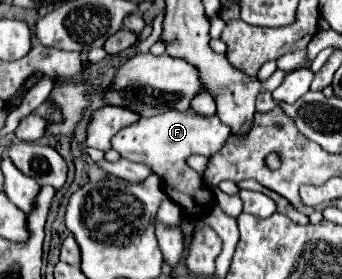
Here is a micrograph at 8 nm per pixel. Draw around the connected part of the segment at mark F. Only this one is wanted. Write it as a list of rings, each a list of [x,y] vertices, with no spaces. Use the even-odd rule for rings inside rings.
[[[193,110],[165,112],[161,116],[139,118],[131,126],[121,128],[113,136],[111,148],[117,150],[127,160],[137,160],[153,168],[153,174],[157,174],[163,180],[165,194],[177,206],[181,206],[187,218],[199,218],[213,208],[215,198],[213,192],[203,184],[203,176],[187,166],[187,158],[191,154],[217,152],[217,148],[223,146],[229,134],[231,128],[225,126],[217,116],[199,116]]]

